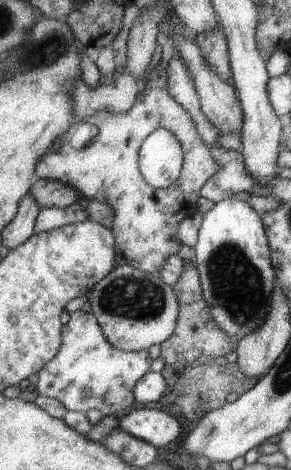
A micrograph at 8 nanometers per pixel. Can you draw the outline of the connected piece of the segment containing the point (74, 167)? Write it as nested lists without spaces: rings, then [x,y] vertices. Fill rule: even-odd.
[[[166,67],[153,69],[152,78],[143,82],[137,93],[135,102],[129,110],[120,115],[113,114],[106,109],[91,115],[85,120],[77,120],[70,125],[59,143],[57,152],[49,151],[38,161],[36,175],[41,179],[59,181],[67,187],[73,187],[87,199],[97,199],[105,203],[112,210],[113,221],[110,229],[115,236],[113,244],[113,261],[115,265],[130,265],[134,269],[157,275],[160,267],[168,256],[175,255],[181,245],[176,230],[180,220],[191,217],[195,213],[195,200],[199,198],[199,188],[204,186],[218,164],[210,156],[209,146],[197,135],[195,125],[192,124],[189,113],[169,96],[166,80]],[[157,129],[168,130],[174,134],[182,148],[182,167],[179,176],[168,187],[153,187],[148,184],[140,172],[139,150],[143,142]]]

